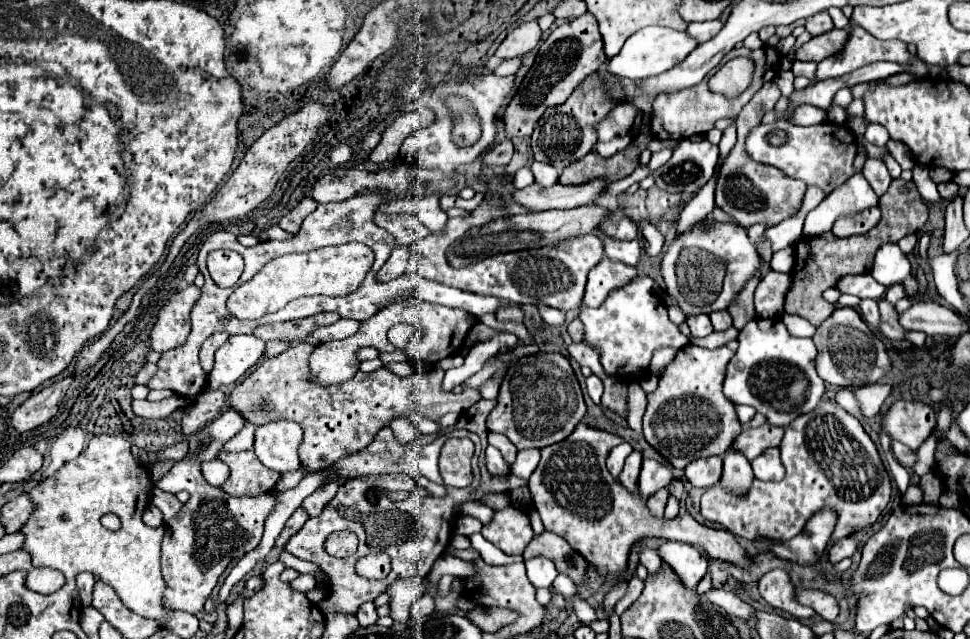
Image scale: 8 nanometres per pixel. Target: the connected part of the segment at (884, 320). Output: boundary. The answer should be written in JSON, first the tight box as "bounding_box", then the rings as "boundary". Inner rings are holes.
{"bounding_box":[879,300,907,340],"boundary":[[[887,300],[879,302],[879,310],[881,310],[881,334],[889,340],[903,340],[907,330],[903,330],[903,326],[899,324],[897,310]]]}

